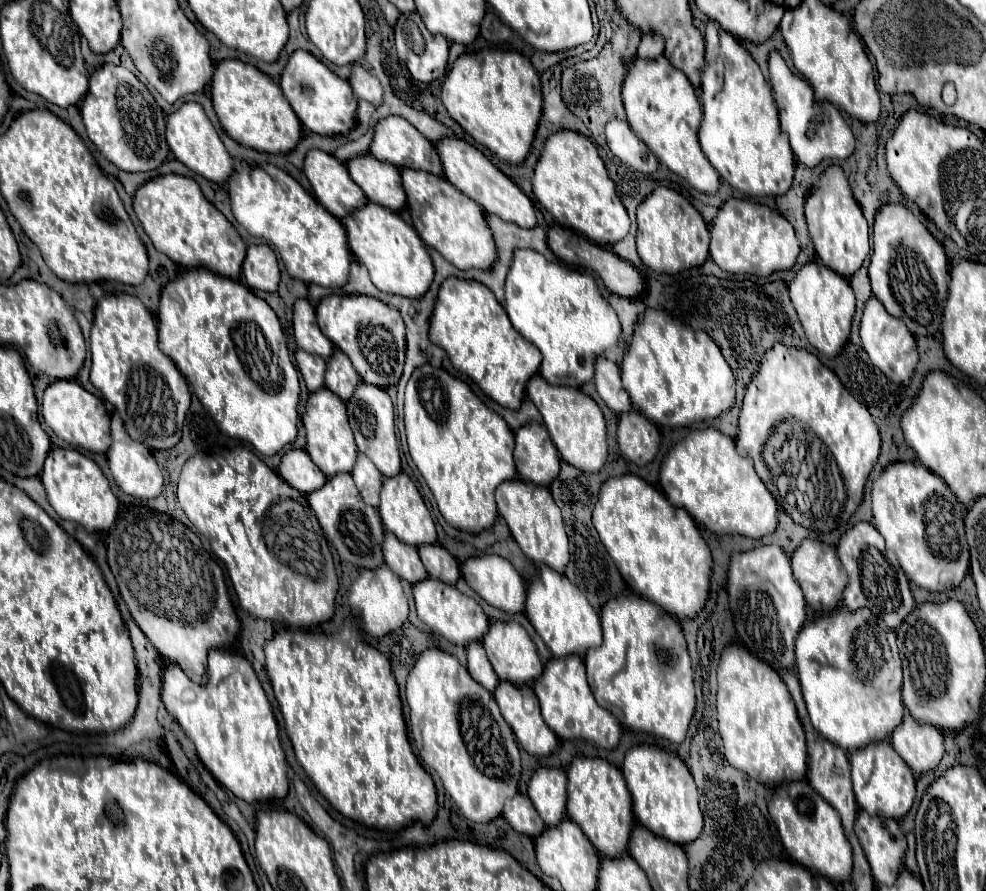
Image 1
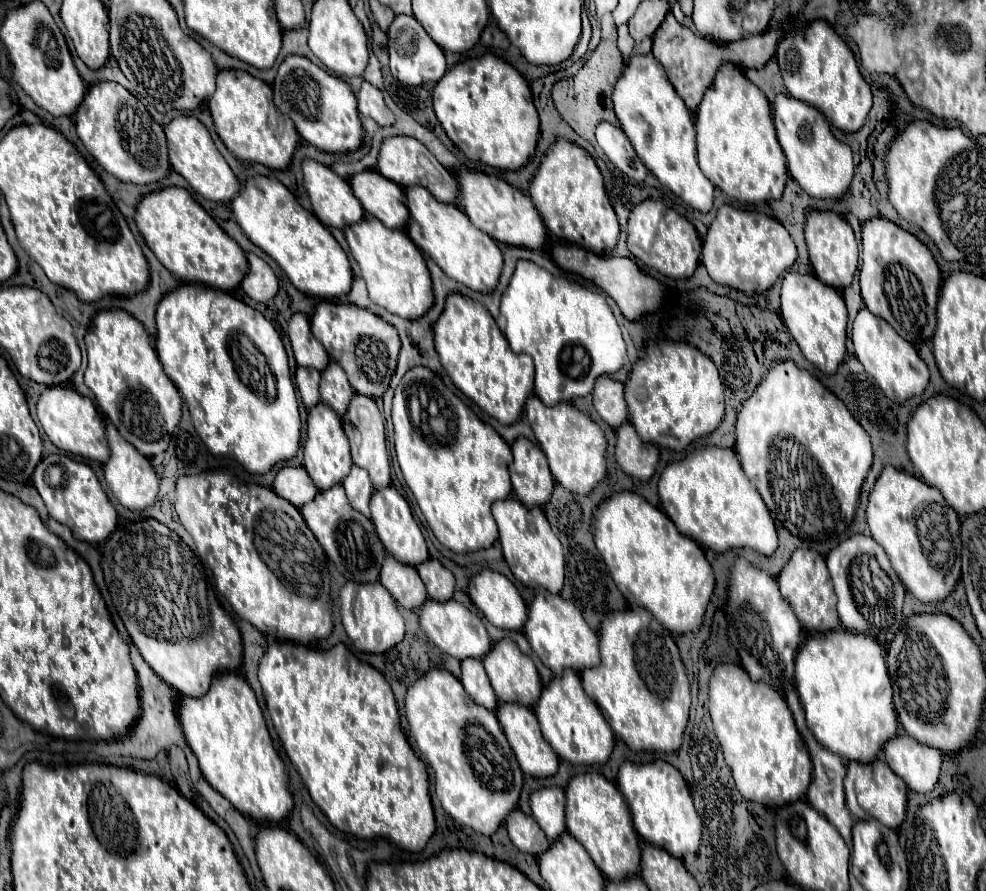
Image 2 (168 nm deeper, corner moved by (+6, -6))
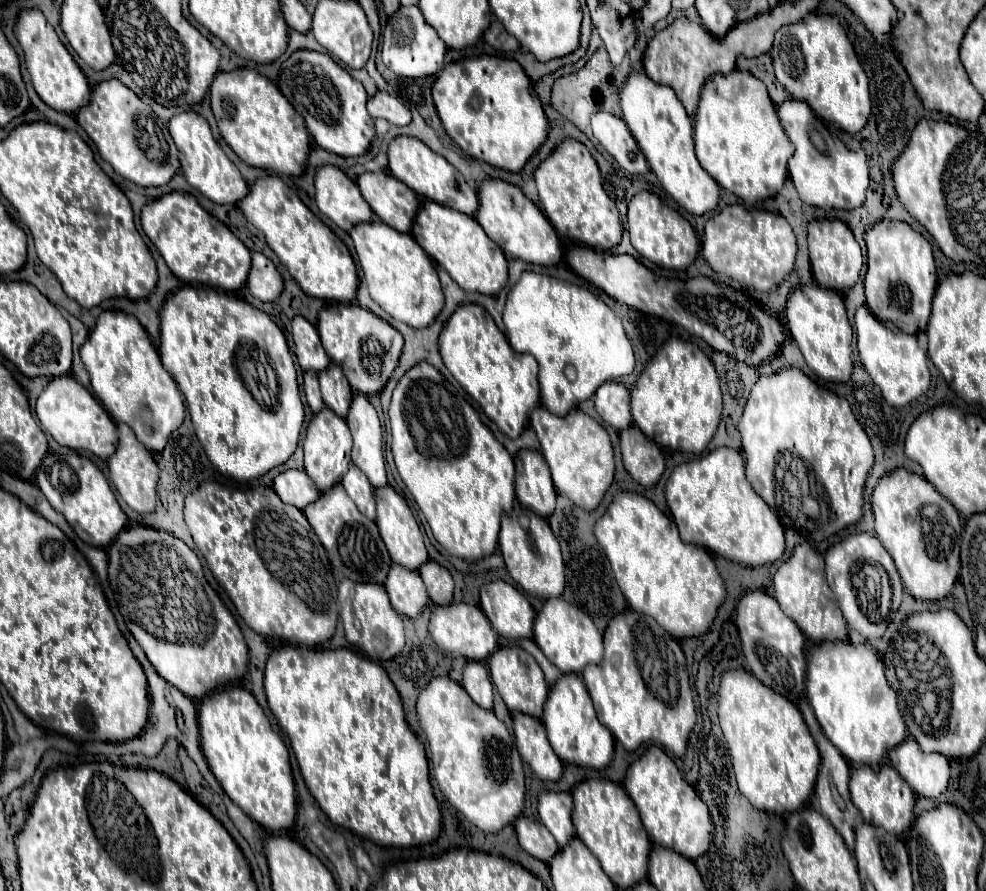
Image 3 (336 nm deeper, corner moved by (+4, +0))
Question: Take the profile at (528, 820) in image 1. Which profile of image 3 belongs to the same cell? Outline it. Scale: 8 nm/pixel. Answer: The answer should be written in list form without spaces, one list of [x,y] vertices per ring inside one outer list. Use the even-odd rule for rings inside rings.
[[[522,815],[516,819],[514,827],[516,827],[518,843],[528,855],[548,863],[560,851],[558,843],[554,841],[554,837],[550,837],[550,831],[542,823],[530,821],[528,817]]]

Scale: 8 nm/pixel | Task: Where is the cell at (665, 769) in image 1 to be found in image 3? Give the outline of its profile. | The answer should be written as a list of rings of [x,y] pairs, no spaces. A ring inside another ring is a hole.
[[[650,747],[636,763],[632,763],[628,767],[624,787],[630,795],[630,799],[636,803],[642,823],[644,823],[650,839],[656,845],[674,849],[676,853],[682,853],[686,859],[692,859],[692,861],[698,859],[702,853],[706,853],[706,849],[710,847],[710,841],[714,841],[714,823],[710,821],[710,811],[706,809],[706,803],[698,797],[698,793],[682,779],[674,761],[660,747]]]

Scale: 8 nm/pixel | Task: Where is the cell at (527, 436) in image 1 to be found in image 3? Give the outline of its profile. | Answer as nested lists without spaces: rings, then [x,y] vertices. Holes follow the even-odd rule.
[[[518,451],[514,455],[516,465],[516,497],[518,501],[538,513],[538,517],[550,517],[556,507],[556,489],[550,479],[548,465],[538,451]]]

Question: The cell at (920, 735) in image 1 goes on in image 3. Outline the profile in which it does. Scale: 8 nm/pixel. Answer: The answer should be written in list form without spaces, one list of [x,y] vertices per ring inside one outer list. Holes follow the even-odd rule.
[[[914,739],[890,749],[890,761],[900,777],[922,797],[938,797],[948,789],[950,761],[940,753],[924,753]]]

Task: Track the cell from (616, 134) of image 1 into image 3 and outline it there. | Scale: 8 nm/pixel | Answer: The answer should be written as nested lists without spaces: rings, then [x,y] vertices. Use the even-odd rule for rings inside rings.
[[[598,111],[592,117],[592,129],[596,139],[602,143],[602,147],[630,173],[642,175],[648,171],[646,159],[638,147],[638,143],[634,141],[628,125],[624,123],[624,119],[606,113],[606,111]]]

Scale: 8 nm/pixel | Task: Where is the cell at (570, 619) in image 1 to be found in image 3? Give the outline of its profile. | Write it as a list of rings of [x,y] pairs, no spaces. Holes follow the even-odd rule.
[[[546,599],[542,611],[534,621],[534,641],[562,673],[580,675],[582,669],[590,663],[598,665],[602,661],[602,633],[596,629],[592,619],[574,605],[568,605],[564,599]]]

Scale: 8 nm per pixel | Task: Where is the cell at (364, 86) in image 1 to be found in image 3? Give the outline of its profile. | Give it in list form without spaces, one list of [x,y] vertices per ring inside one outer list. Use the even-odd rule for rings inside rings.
[[[378,91],[374,97],[370,97],[368,101],[368,113],[376,119],[382,117],[386,119],[390,125],[408,125],[412,121],[410,111],[402,105],[400,99],[388,95],[386,91]]]

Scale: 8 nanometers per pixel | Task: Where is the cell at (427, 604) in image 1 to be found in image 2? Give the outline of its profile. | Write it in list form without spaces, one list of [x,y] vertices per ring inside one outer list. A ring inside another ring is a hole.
[[[426,599],[422,603],[422,607],[418,609],[418,617],[420,617],[420,627],[428,635],[428,639],[434,645],[438,645],[444,653],[448,653],[460,661],[468,659],[468,657],[480,659],[492,647],[492,641],[480,621],[480,617],[454,599],[448,599],[444,603],[436,603],[434,599]]]

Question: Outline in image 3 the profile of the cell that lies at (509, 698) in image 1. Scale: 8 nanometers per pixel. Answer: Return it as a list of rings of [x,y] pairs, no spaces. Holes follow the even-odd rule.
[[[516,713],[514,737],[522,759],[542,781],[558,781],[562,777],[564,763],[550,749],[546,729],[540,719],[534,719],[524,713]]]

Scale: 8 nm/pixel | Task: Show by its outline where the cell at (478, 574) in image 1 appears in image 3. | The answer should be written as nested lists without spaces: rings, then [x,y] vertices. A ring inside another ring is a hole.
[[[504,581],[486,583],[480,591],[480,603],[498,635],[506,639],[532,639],[536,613],[518,589]]]

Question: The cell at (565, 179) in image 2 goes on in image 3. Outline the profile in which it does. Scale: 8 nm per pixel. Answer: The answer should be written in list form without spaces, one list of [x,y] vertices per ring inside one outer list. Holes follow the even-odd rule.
[[[564,139],[560,147],[546,161],[540,163],[534,179],[542,201],[542,211],[550,219],[558,235],[570,235],[572,239],[578,239],[588,247],[602,251],[608,251],[620,243],[622,223],[618,209],[602,189],[598,165],[582,143],[574,139]]]

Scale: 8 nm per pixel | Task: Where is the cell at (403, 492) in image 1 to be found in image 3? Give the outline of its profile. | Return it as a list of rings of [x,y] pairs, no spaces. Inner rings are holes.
[[[382,487],[374,495],[376,495],[376,525],[380,529],[380,535],[386,543],[386,549],[388,549],[392,561],[402,565],[408,571],[418,571],[420,565],[424,565],[428,561],[428,553],[426,553],[422,533],[418,529],[418,523],[412,515],[410,507],[392,487]]]

